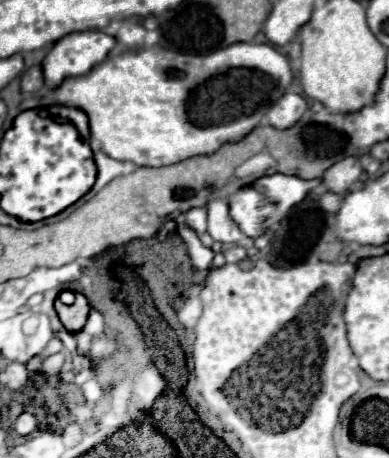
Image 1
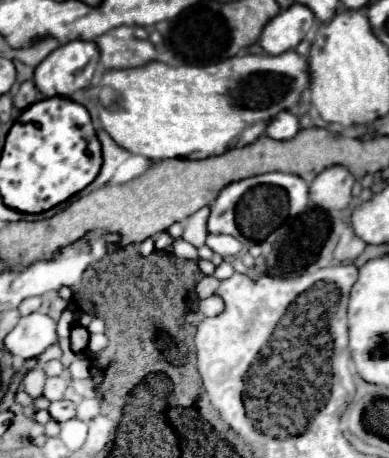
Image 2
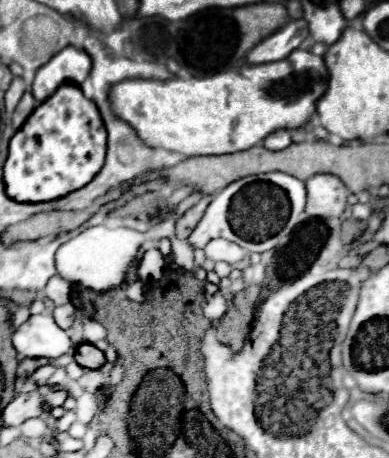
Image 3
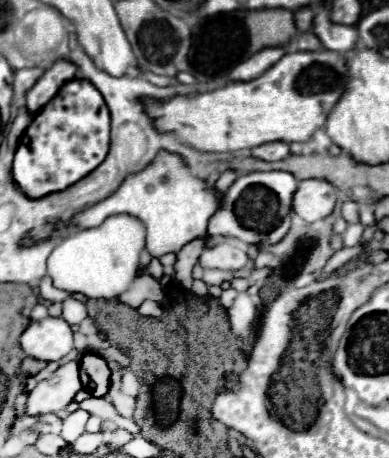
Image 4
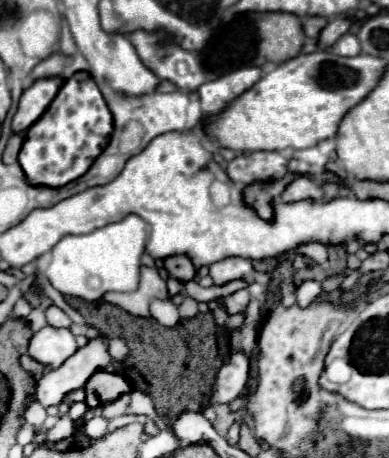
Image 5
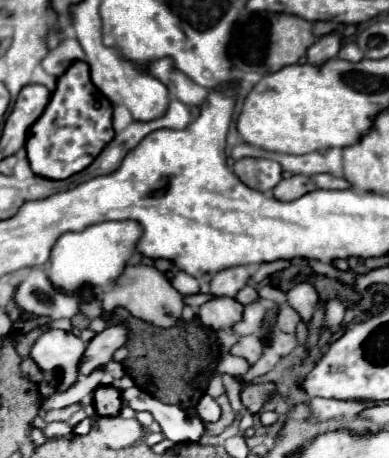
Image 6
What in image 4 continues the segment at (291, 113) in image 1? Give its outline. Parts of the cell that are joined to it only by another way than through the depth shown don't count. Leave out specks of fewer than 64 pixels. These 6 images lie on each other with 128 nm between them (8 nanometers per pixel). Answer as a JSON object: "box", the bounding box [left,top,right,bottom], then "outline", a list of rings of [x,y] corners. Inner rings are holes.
{"box":[252,142,290,162],"outline":[[[272,142],[272,144],[262,144],[258,148],[252,148],[252,156],[256,160],[276,162],[276,160],[284,160],[286,156],[290,156],[290,150],[288,150],[288,144],[284,142]]]}

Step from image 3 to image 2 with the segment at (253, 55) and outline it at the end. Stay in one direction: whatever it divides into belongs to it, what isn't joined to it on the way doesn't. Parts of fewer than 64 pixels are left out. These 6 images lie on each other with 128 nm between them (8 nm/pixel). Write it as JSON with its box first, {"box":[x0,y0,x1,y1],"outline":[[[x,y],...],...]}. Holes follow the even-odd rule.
{"box":[258,4,312,56],"outline":[[[292,4],[288,10],[282,10],[276,18],[266,24],[258,44],[270,56],[284,54],[300,44],[312,24],[312,12],[308,12],[308,8],[304,8],[302,4]]]}

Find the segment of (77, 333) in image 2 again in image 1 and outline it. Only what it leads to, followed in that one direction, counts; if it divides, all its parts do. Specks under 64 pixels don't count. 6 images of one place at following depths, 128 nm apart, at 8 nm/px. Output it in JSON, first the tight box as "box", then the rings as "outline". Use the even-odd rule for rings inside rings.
{"box":[56,294,90,334],"outline":[[[76,294],[76,302],[72,306],[66,306],[60,300],[56,300],[56,312],[58,312],[64,328],[70,334],[74,334],[74,332],[84,328],[88,312],[90,312],[90,306],[88,306],[88,302],[86,302],[86,298],[82,294]]]}

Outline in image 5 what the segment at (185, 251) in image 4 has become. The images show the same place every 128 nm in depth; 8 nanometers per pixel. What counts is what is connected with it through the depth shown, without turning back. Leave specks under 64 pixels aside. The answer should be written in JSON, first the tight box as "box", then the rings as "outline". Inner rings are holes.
{"box":[164,256,196,280],"outline":[[[170,256],[164,260],[164,268],[168,270],[170,276],[178,278],[178,280],[192,280],[196,274],[196,268],[192,266],[192,262],[186,256]]]}

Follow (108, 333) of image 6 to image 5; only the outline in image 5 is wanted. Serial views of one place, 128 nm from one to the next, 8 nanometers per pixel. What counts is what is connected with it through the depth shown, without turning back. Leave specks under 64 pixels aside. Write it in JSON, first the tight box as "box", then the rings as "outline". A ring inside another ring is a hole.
{"box":[36,336,112,406],"outline":[[[102,336],[92,338],[86,346],[78,348],[60,368],[46,372],[36,384],[36,400],[42,406],[58,406],[68,392],[84,388],[88,378],[98,370],[108,370],[112,356],[108,354],[108,340]]]}

